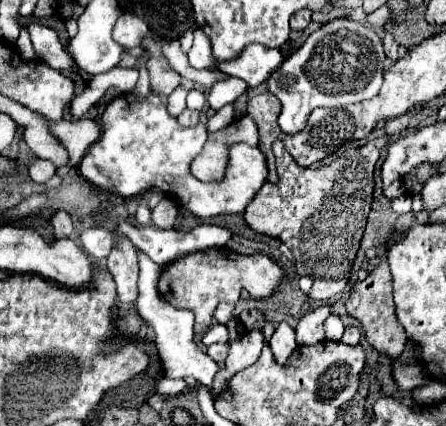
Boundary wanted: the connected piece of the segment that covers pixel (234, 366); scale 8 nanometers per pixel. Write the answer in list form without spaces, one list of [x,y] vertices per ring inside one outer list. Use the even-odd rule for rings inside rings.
[[[249,331],[249,333],[241,335],[239,339],[229,341],[229,353],[227,353],[225,367],[219,369],[219,373],[215,375],[215,385],[209,387],[211,397],[217,397],[235,373],[239,373],[241,369],[253,365],[253,361],[259,357],[261,349],[263,349],[261,331]]]

